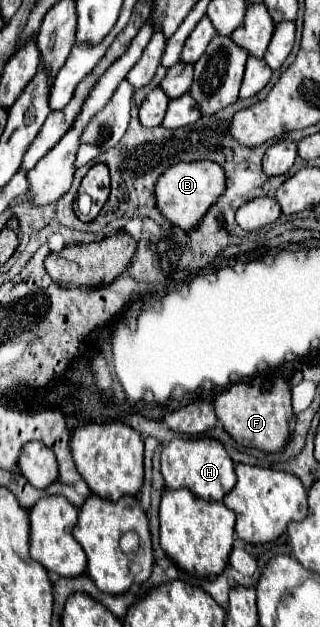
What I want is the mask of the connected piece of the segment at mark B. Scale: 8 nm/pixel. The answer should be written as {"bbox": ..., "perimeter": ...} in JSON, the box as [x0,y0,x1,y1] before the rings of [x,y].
{"bbox":[156,162,226,230],"perimeter":[[[188,162],[168,168],[156,182],[156,206],[162,216],[182,230],[192,230],[206,210],[218,200],[226,188],[226,178],[222,166],[216,162]]]}

